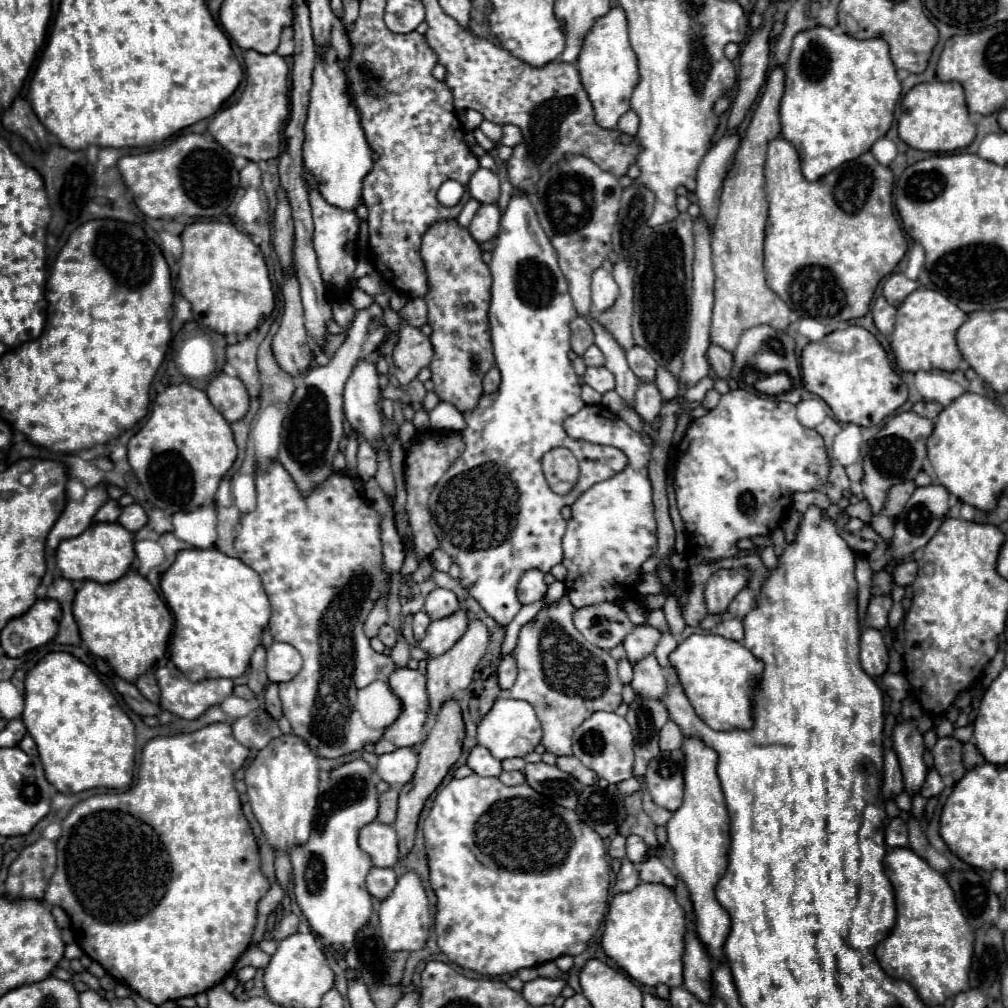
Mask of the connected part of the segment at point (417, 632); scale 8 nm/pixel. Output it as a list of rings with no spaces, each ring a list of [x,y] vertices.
[[[419,611],[419,613],[413,615],[413,635],[415,635],[415,641],[421,641],[425,637],[425,631],[427,631],[429,623],[431,623],[431,619],[429,619],[427,613]]]

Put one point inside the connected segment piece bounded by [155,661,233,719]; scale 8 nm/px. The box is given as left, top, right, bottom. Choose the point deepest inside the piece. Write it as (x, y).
(179, 696)

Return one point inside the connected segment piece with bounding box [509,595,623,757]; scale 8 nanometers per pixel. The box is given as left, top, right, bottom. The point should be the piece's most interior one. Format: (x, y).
(565, 678)

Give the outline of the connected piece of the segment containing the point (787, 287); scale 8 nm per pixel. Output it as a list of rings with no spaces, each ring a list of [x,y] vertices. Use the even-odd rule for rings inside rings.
[[[777,137],[767,151],[767,201],[769,219],[765,227],[765,275],[767,285],[789,305],[799,317],[815,317],[821,323],[839,323],[863,317],[869,311],[879,281],[889,275],[907,253],[907,239],[893,215],[893,173],[881,165],[871,151],[833,169],[819,181],[807,181],[799,167],[795,147]]]

